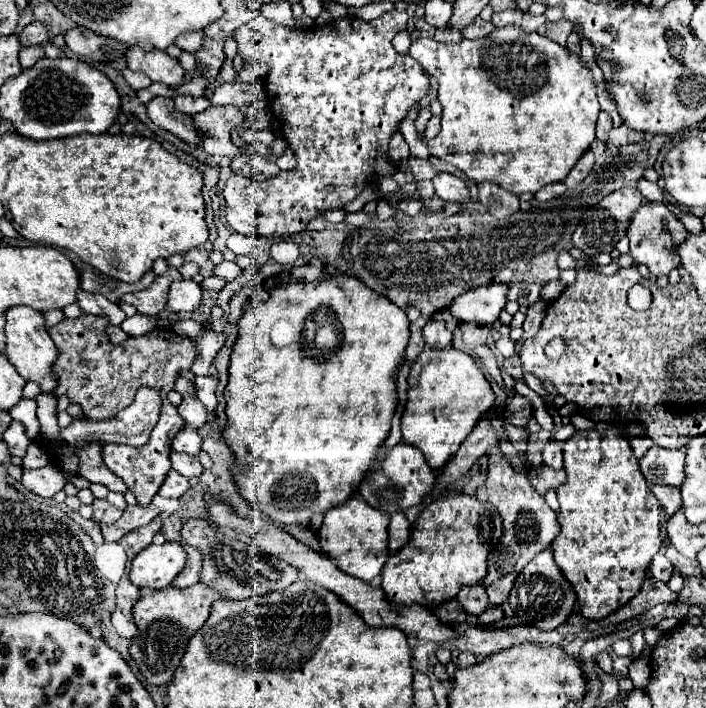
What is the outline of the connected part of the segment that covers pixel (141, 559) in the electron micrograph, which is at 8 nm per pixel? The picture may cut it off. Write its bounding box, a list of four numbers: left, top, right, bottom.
[130,542,186,588]

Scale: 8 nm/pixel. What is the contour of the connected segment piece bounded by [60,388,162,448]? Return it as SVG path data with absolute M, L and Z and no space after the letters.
M140 388L136 392L136 398L134 402L120 410L114 418L110 420L100 420L100 422L94 422L94 420L88 420L88 418L78 418L74 420L68 428L64 428L60 432L60 436L64 438L66 444L70 446L88 446L92 442L100 442L102 446L106 444L126 444L126 446L134 446L134 448L140 448L148 442L150 438L150 432L152 428L156 426L158 422L158 416L160 416L160 408L162 408L162 400L160 400L160 394L158 390L152 390L152 388Z

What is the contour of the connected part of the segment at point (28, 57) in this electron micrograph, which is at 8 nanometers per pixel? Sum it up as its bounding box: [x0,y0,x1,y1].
[18,46,44,68]

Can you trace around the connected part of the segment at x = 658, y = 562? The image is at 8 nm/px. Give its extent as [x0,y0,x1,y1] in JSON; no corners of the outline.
[648,552,674,582]

